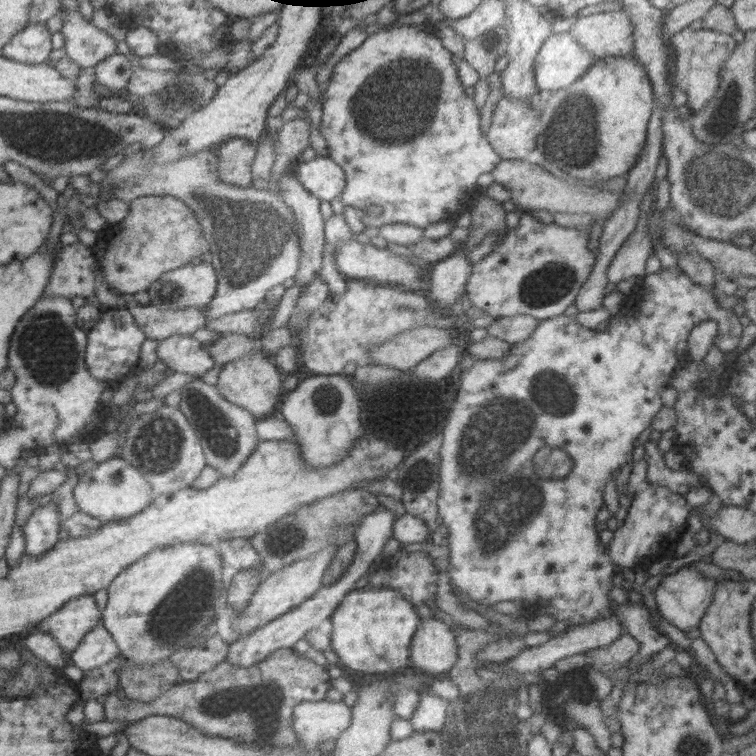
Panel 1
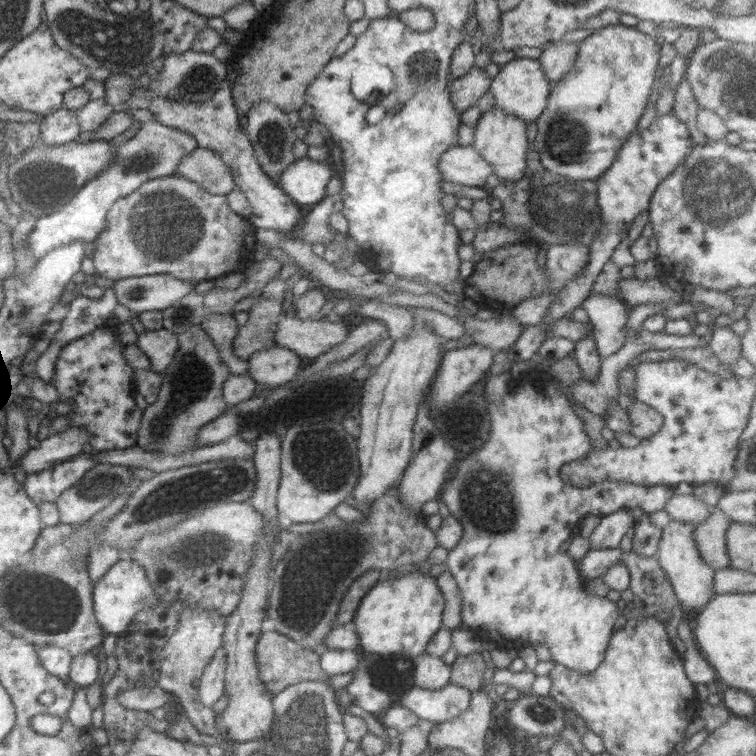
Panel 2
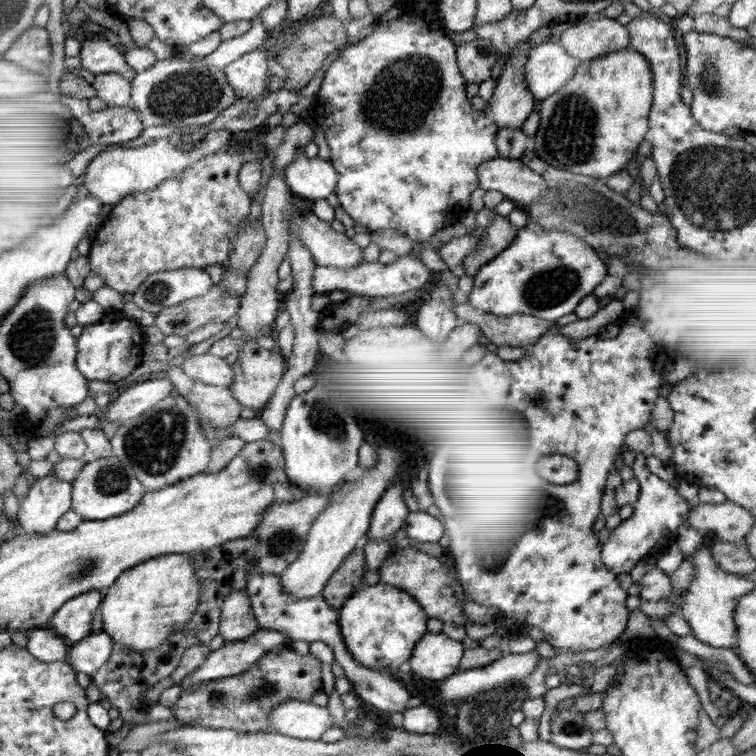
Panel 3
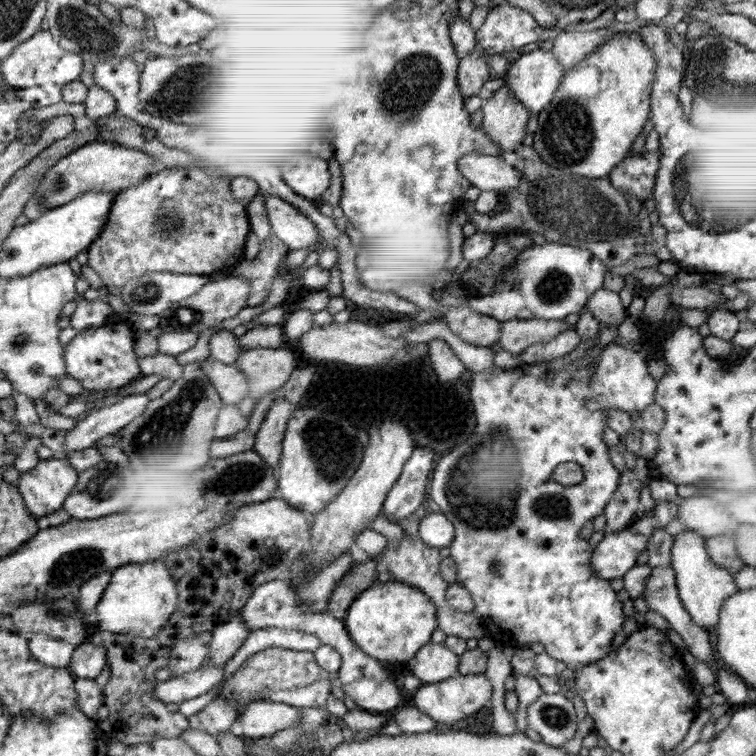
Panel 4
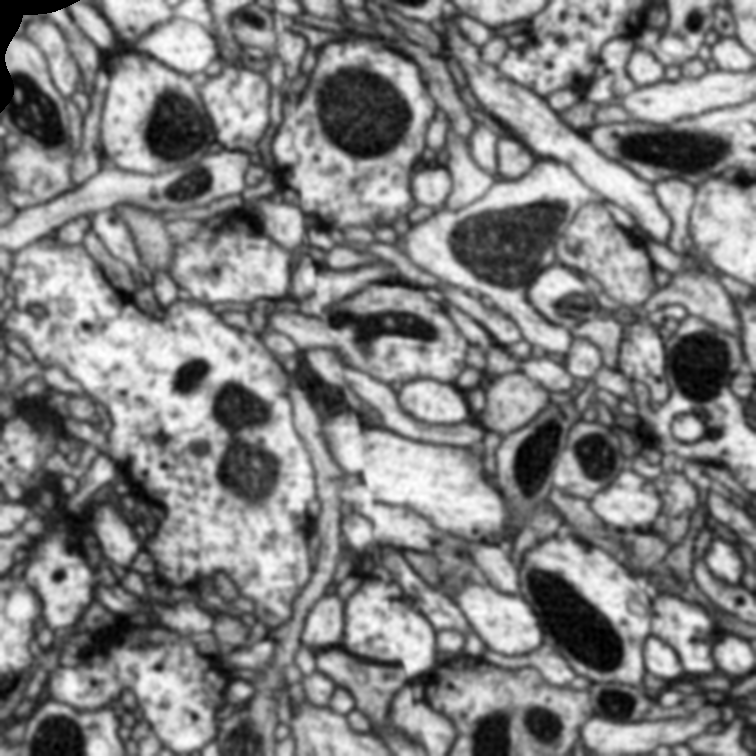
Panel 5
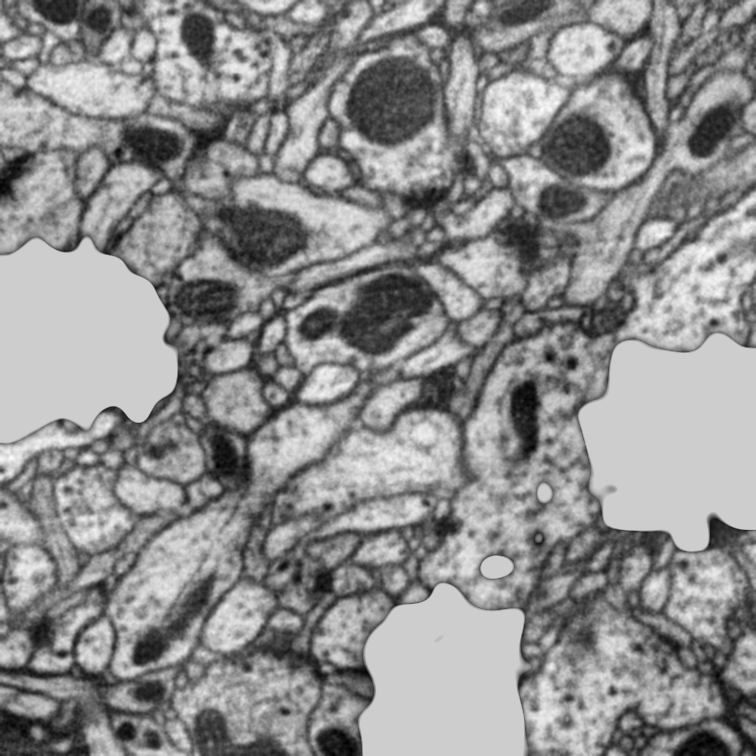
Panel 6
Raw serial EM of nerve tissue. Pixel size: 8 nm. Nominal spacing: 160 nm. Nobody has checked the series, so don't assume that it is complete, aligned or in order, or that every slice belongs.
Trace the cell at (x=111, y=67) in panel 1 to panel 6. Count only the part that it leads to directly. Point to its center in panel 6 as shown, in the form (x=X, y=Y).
(x=117, y=48)

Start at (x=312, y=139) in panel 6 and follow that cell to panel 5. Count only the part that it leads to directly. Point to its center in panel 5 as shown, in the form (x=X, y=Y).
(x=469, y=181)

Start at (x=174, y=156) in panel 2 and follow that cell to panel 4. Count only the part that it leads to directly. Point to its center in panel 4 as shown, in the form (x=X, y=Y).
(x=62, y=233)

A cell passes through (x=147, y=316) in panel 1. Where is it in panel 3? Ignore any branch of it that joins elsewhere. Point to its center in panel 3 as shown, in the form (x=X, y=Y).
(x=180, y=320)

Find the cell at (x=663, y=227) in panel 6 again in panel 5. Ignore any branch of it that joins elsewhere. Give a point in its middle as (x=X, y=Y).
(x=112, y=232)

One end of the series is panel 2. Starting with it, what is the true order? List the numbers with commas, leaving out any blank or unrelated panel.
2, 4, 3, 1, 5, 6

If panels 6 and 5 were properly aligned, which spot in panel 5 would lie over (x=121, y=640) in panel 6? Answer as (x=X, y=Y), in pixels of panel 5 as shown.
(x=636, y=650)

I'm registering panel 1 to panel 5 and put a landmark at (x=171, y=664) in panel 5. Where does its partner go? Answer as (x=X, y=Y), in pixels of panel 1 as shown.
(x=582, y=674)

